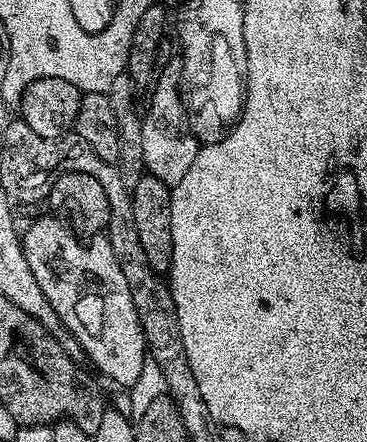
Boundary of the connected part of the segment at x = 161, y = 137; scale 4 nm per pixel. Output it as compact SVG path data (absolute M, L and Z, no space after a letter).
M173 56L169 63L160 67L149 94L149 107L144 107L141 123L143 124L143 160L148 173L155 175L170 188L183 180L186 172L191 172L191 163L195 160L199 143L187 132L185 109L181 103L179 79L181 76L180 57Z

